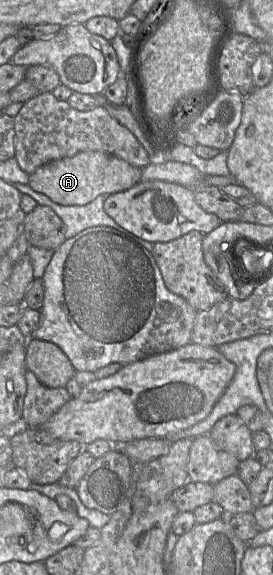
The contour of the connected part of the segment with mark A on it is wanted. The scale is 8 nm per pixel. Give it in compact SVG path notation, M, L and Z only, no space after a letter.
M82 151L72 157L48 162L29 175L28 186L60 205L86 205L101 194L130 189L140 181L141 168L100 151Z

